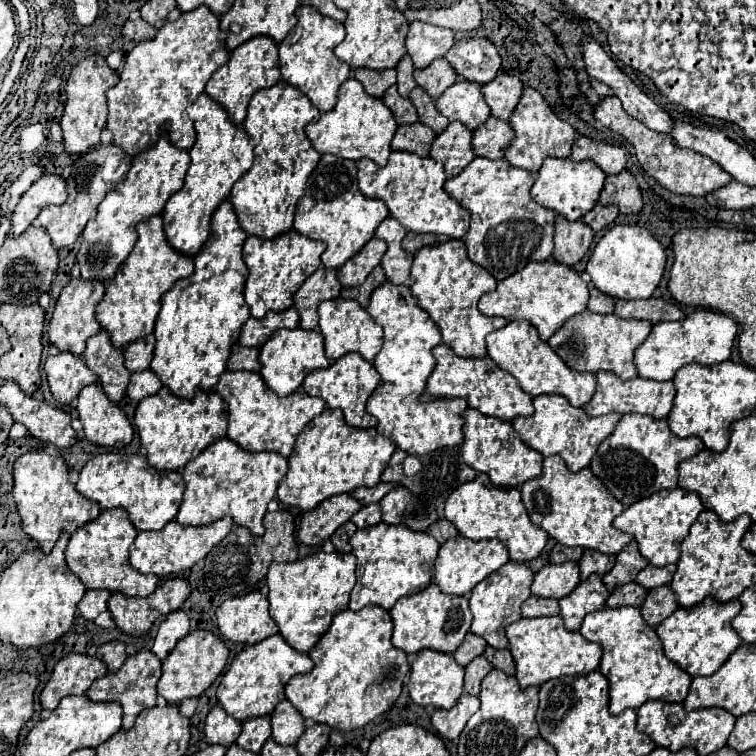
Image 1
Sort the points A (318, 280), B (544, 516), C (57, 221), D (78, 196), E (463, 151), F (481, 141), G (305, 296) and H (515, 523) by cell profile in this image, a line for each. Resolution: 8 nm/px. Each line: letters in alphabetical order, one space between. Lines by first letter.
A G
B
C D
E
F
H

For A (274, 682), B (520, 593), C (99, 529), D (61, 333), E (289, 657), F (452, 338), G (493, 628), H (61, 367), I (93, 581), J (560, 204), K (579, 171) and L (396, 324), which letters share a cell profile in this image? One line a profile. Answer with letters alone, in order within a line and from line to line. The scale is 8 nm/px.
A E
B G
C I
D
F
H
J K
L

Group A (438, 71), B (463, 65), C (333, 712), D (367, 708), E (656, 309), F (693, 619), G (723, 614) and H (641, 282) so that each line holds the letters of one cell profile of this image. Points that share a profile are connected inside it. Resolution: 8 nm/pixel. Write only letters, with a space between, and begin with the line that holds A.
A
B
C D
E
F G
H

